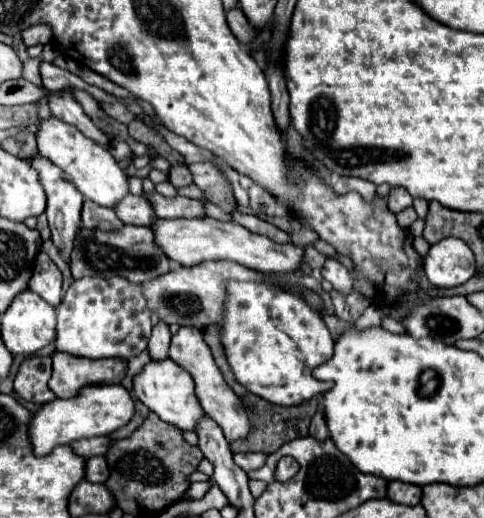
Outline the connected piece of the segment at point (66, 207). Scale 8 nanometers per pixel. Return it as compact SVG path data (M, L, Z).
M40 155L32 157L30 167L38 171L40 183L44 187L44 191L46 191L46 199L48 199L46 201L46 215L48 215L48 223L50 223L50 231L52 231L52 241L62 251L62 257L68 261L70 247L74 245L74 235L78 231L84 197L82 197L82 193L78 193L78 189L72 183L62 179L62 171L58 171L58 167L54 167L46 157L40 157Z

